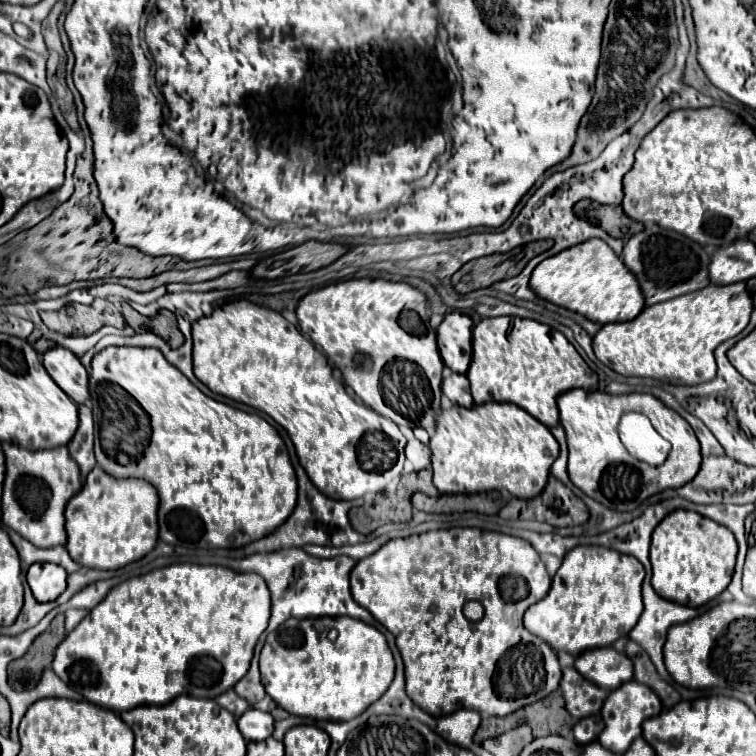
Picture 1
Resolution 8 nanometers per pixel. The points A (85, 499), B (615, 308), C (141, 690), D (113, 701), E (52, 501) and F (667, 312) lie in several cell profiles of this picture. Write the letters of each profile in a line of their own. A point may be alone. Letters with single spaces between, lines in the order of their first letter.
A
B
C D
E
F

